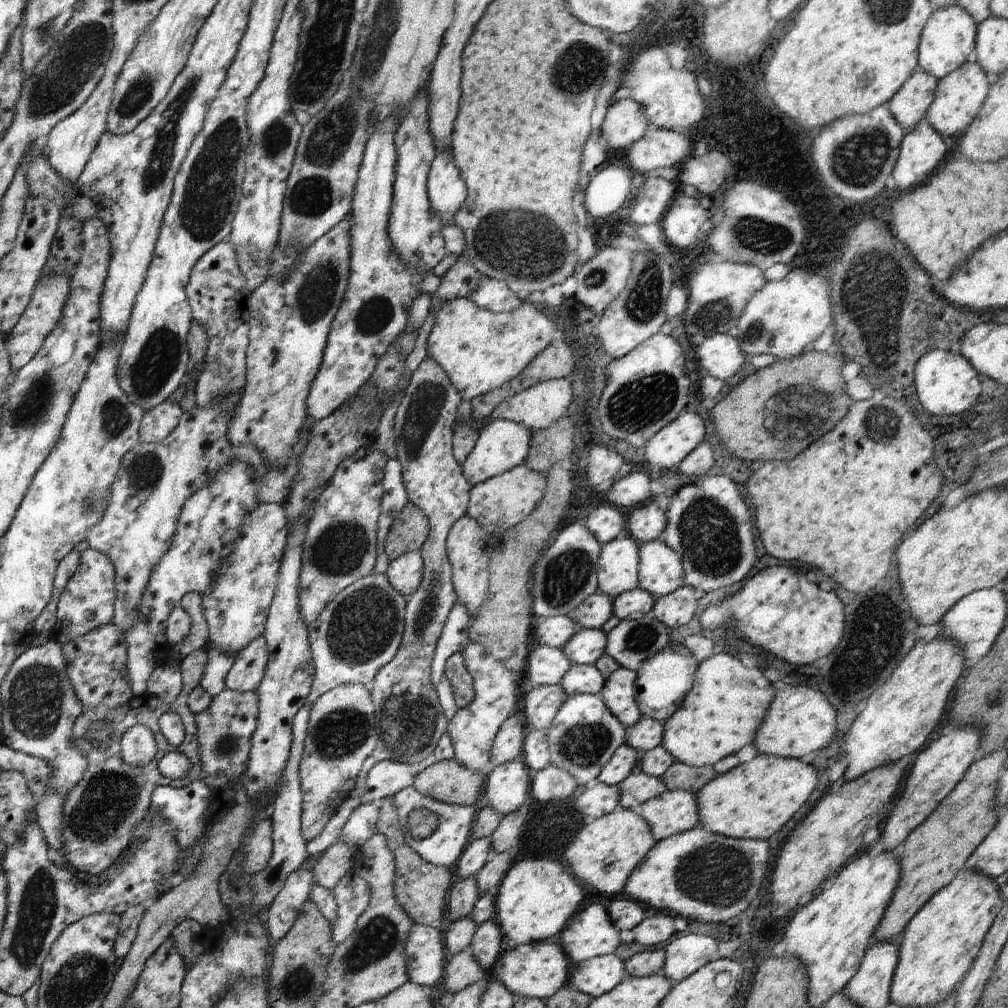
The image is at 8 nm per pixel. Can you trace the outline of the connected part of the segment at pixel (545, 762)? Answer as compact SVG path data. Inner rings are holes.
M528 727L524 737L522 762L531 772L539 771L551 764L550 757L547 731Z

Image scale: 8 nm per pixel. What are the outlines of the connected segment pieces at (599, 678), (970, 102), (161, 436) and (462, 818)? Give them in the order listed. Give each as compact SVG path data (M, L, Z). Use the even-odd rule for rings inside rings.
M572 665L562 677L559 684L567 695L602 692L605 678L594 665Z
M966 61L961 67L955 68L937 82L935 97L925 112L925 119L943 137L956 136L956 134L964 132L964 128L967 128L978 116L989 90L988 79L986 79L986 73L981 64L978 64L977 61Z
M172 400L146 411L139 431L141 442L162 442L178 426L182 413L181 407Z
M413 785L397 792L393 797L399 814L399 825L406 844L410 845L426 862L452 866L470 841L470 833L477 811L472 805L453 805L434 800L418 792Z

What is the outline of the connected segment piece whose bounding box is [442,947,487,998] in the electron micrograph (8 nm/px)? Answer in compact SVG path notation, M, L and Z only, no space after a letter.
M470 947L452 955L450 961L445 964L444 972L446 972L446 976L442 978L442 984L447 988L448 998L467 986L481 981L487 974L473 957Z

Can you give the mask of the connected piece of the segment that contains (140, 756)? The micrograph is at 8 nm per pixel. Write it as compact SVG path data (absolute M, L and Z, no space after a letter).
M135 724L121 738L121 757L133 767L143 767L155 760L157 744L146 725Z

